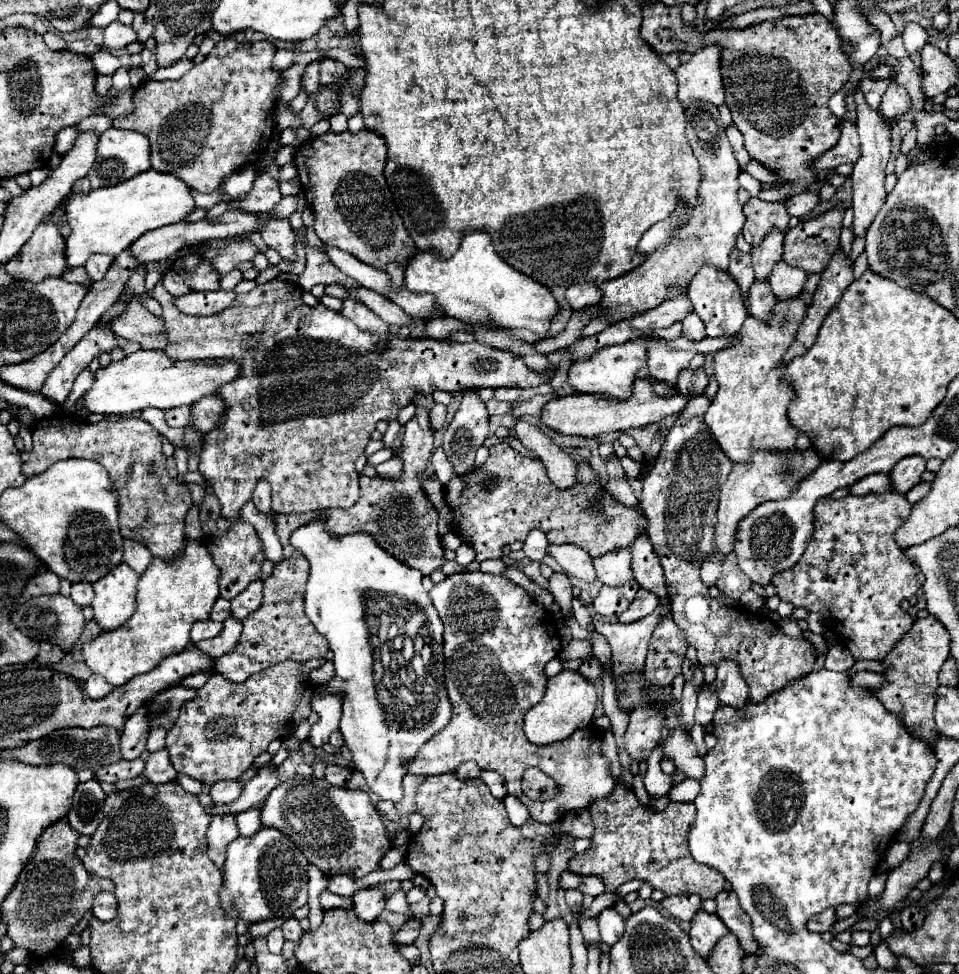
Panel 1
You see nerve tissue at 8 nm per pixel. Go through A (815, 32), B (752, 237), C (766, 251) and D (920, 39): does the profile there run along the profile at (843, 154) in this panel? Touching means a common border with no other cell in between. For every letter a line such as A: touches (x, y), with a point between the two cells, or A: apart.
A: touches (827, 150)
B: apart
C: apart
D: apart

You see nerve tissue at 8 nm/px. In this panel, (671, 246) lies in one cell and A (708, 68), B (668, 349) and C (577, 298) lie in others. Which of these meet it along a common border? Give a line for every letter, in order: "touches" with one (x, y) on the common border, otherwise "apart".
A: touches (704, 102)
B: apart
C: touches (600, 293)

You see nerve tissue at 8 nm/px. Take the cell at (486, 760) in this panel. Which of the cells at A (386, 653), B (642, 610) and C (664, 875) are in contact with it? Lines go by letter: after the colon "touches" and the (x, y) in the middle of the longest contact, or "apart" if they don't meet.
A: touches (444, 681)
B: apart
C: touches (605, 798)

